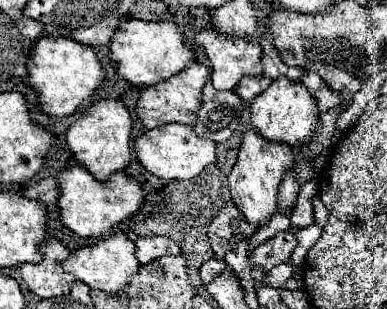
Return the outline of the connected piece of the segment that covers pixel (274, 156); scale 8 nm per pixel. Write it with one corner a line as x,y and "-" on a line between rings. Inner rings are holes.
250,128
244,132
240,150
238,150
238,160
228,176
228,186
230,186
230,194
234,204
238,206
238,210
246,216
246,220
250,224
262,226
266,224
272,214
276,212
276,204
278,204
278,186
280,180
286,172
286,168
290,168
292,164
292,148
282,144
282,142
270,142
264,136
260,136
258,130

